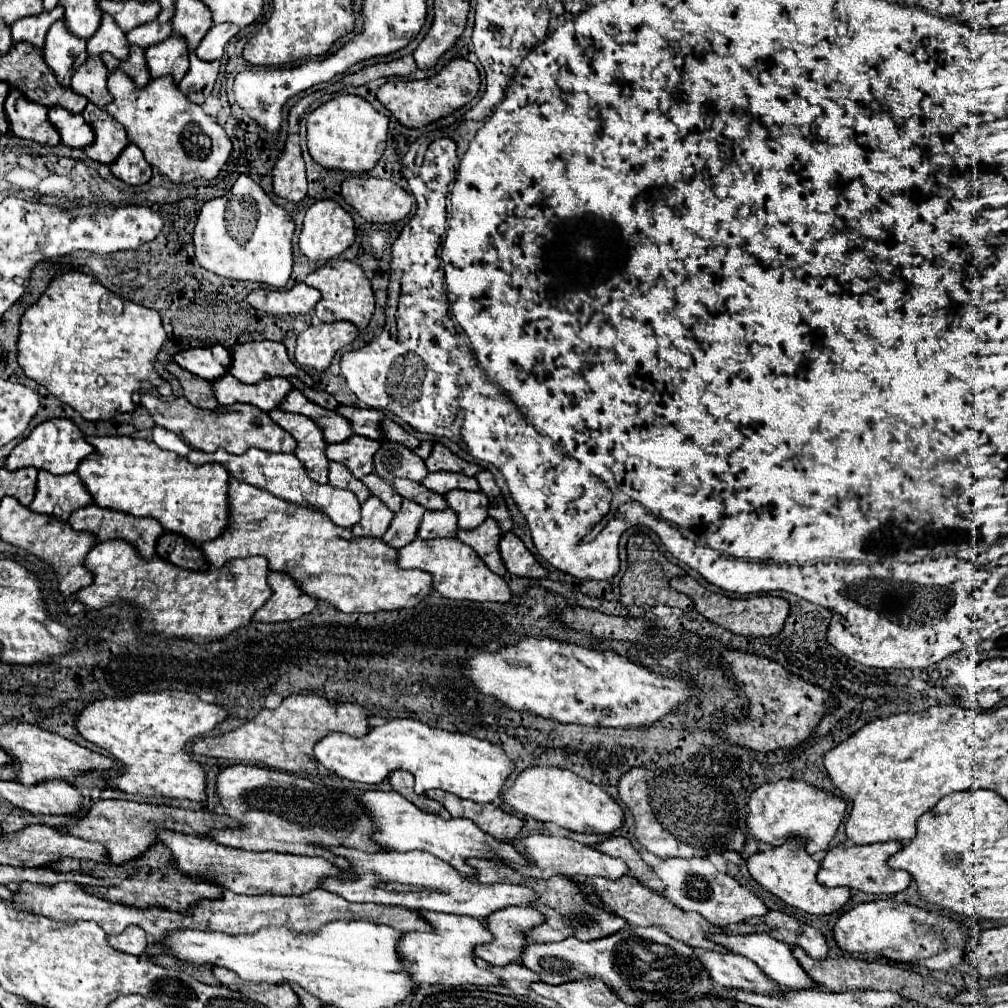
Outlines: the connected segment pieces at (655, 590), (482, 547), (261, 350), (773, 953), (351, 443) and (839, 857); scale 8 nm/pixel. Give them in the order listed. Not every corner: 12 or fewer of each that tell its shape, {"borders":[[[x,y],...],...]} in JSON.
{"borders":[[[650,537],[628,539],[620,581],[624,605],[692,611],[692,599],[668,581],[684,575]],[[488,517],[480,527],[460,529],[458,539],[500,577],[506,573],[502,531]],[[242,343],[230,375],[242,383],[312,377],[288,359],[284,343]],[[766,933],[706,935],[774,983],[810,989],[792,947]],[[352,435],[328,445],[326,457],[356,479],[374,471],[380,441]],[[898,841],[844,843],[826,853],[818,883],[896,895],[912,877],[886,859]]]}

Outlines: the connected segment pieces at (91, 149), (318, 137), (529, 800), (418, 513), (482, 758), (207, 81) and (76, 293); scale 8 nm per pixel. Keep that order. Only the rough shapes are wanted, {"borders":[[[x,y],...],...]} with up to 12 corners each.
{"borders":[[[92,103],[82,117],[94,131],[84,149],[92,161],[112,165],[128,145],[126,131]],[[358,95],[308,117],[308,151],[326,169],[372,169],[388,117]],[[528,767],[504,791],[514,811],[612,835],[620,805],[558,767]],[[404,499],[382,539],[396,549],[418,537],[422,505]],[[392,719],[330,733],[314,757],[374,785],[392,771],[418,795],[492,803],[514,769],[498,745]],[[190,53],[190,69],[178,87],[202,105],[216,83],[220,61]],[[64,273],[26,309],[18,363],[84,419],[134,411],[158,311]]]}

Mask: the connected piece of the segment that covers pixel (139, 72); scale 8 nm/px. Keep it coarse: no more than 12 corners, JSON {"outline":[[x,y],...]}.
{"outline":[[132,47],[128,59],[102,55],[106,69],[126,73],[136,87],[150,81],[144,49]]}

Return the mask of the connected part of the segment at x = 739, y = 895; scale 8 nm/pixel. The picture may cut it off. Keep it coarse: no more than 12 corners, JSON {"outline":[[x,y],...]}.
{"outline":[[708,857],[652,865],[664,899],[726,927],[768,911]]}

